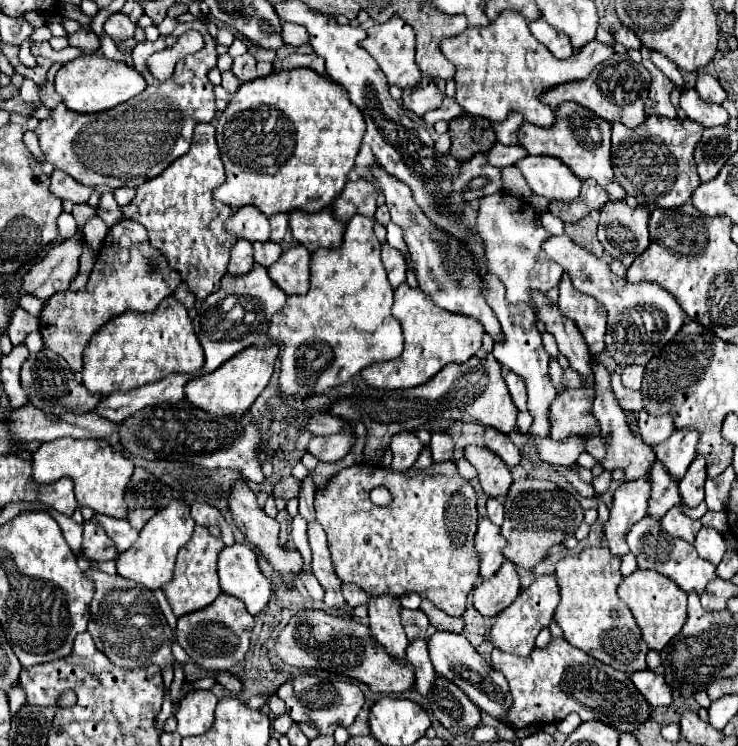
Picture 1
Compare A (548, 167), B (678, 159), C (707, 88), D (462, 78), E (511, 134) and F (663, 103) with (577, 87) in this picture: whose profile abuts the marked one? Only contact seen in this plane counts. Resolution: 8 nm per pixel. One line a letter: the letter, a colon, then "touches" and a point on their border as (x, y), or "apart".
A: apart
B: touches (628, 126)
C: apart
D: touches (568, 82)
E: apart
F: touches (649, 87)

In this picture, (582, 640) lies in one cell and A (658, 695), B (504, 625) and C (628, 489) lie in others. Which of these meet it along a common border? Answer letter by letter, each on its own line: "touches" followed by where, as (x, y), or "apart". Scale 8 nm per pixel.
A: touches (637, 670)
B: touches (558, 593)
C: touches (611, 552)

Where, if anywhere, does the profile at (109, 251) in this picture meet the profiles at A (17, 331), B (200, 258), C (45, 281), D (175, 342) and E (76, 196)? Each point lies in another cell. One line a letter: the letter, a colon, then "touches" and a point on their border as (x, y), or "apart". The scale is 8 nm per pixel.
A: touches (37, 322)
B: touches (155, 246)
C: touches (55, 293)
D: touches (113, 319)
E: apart

